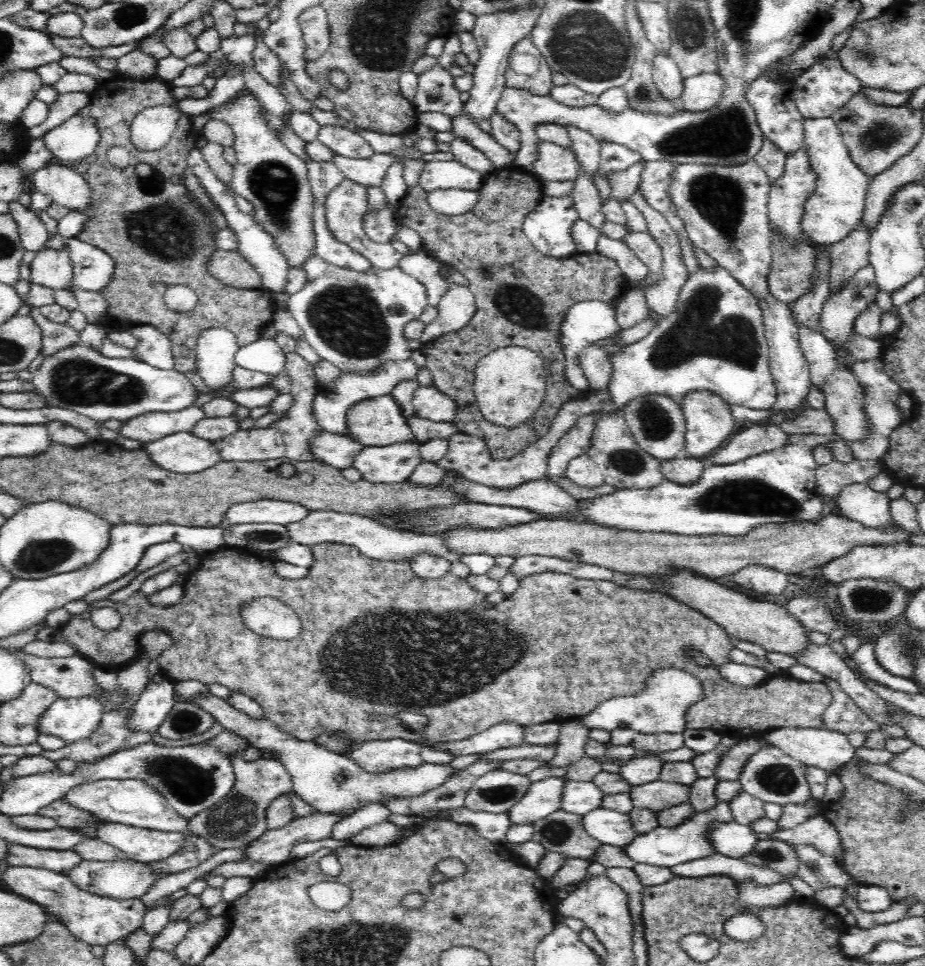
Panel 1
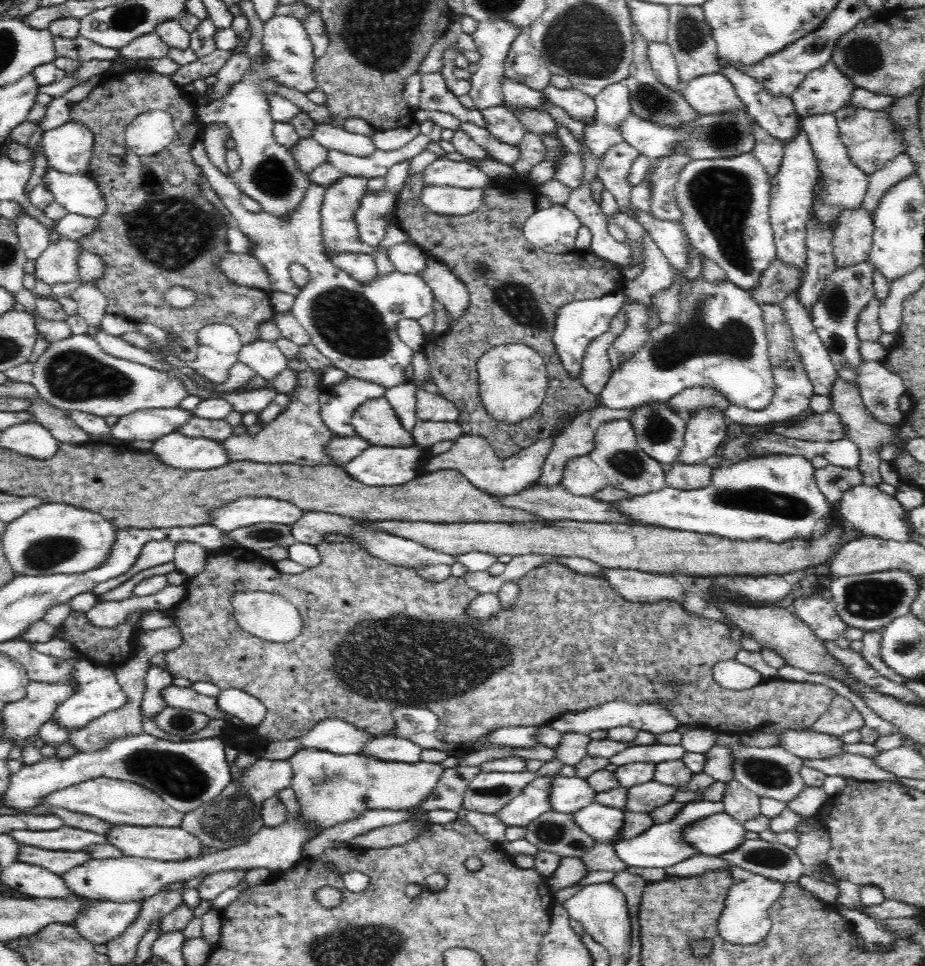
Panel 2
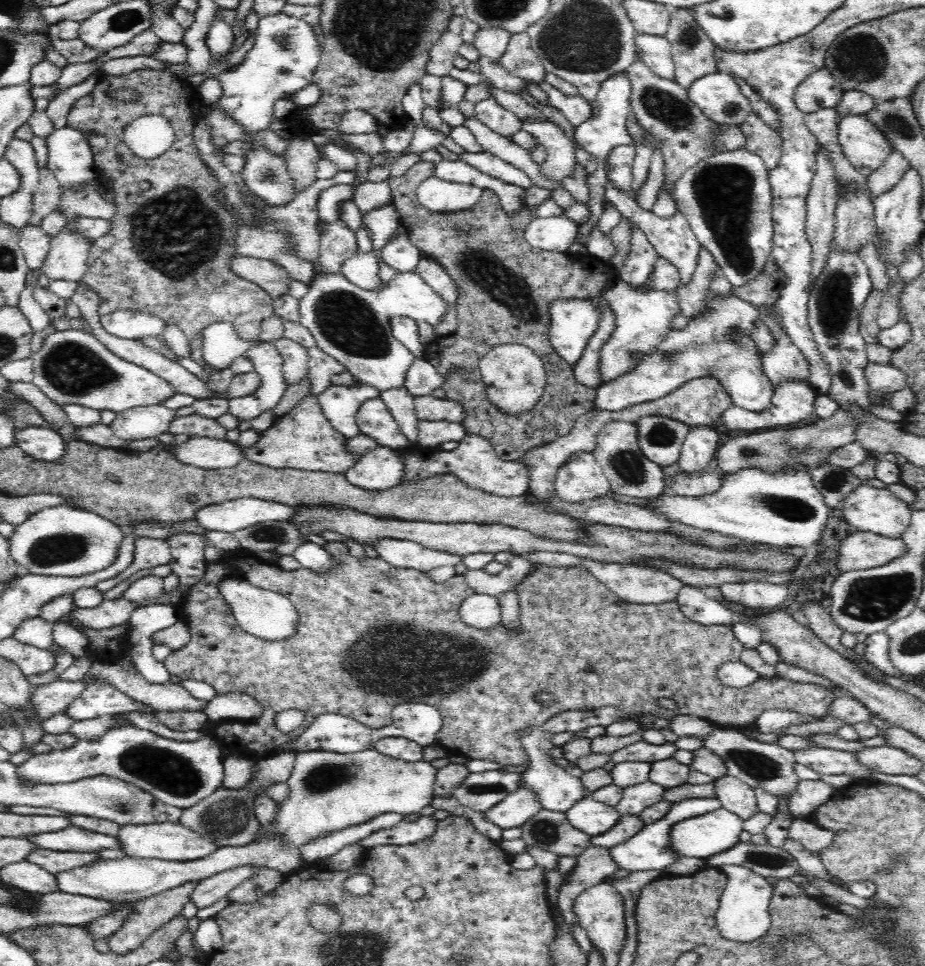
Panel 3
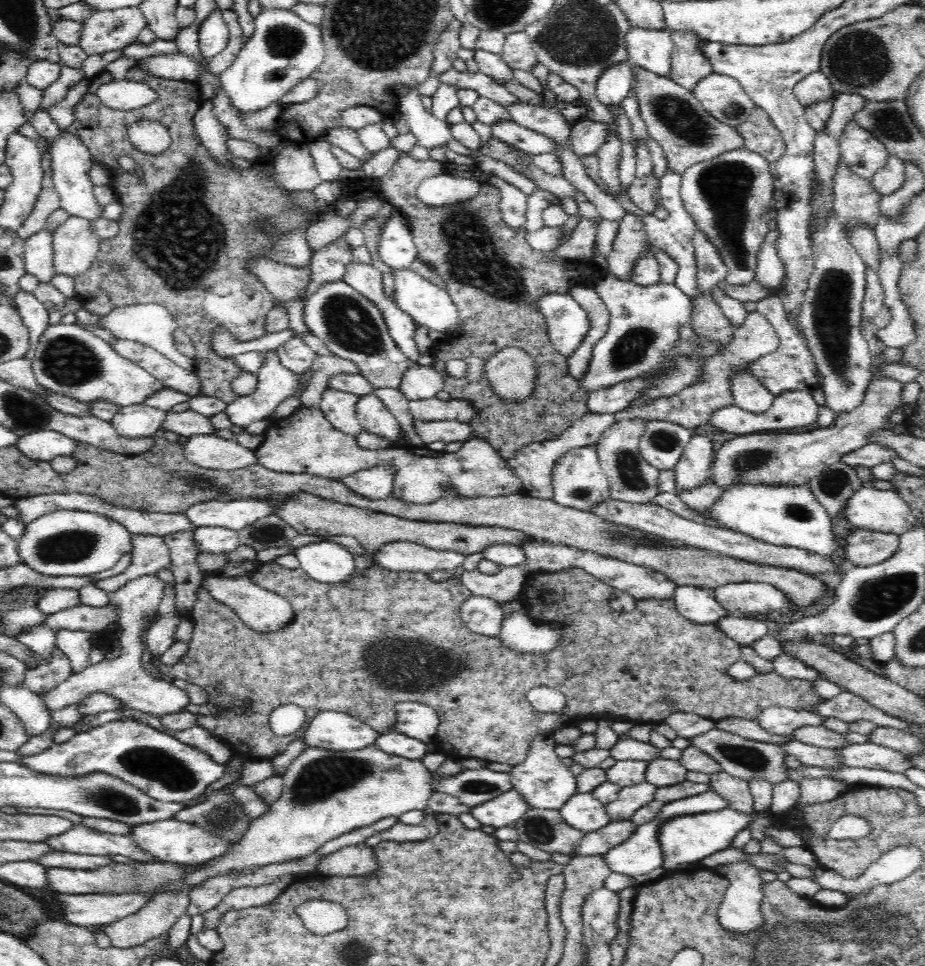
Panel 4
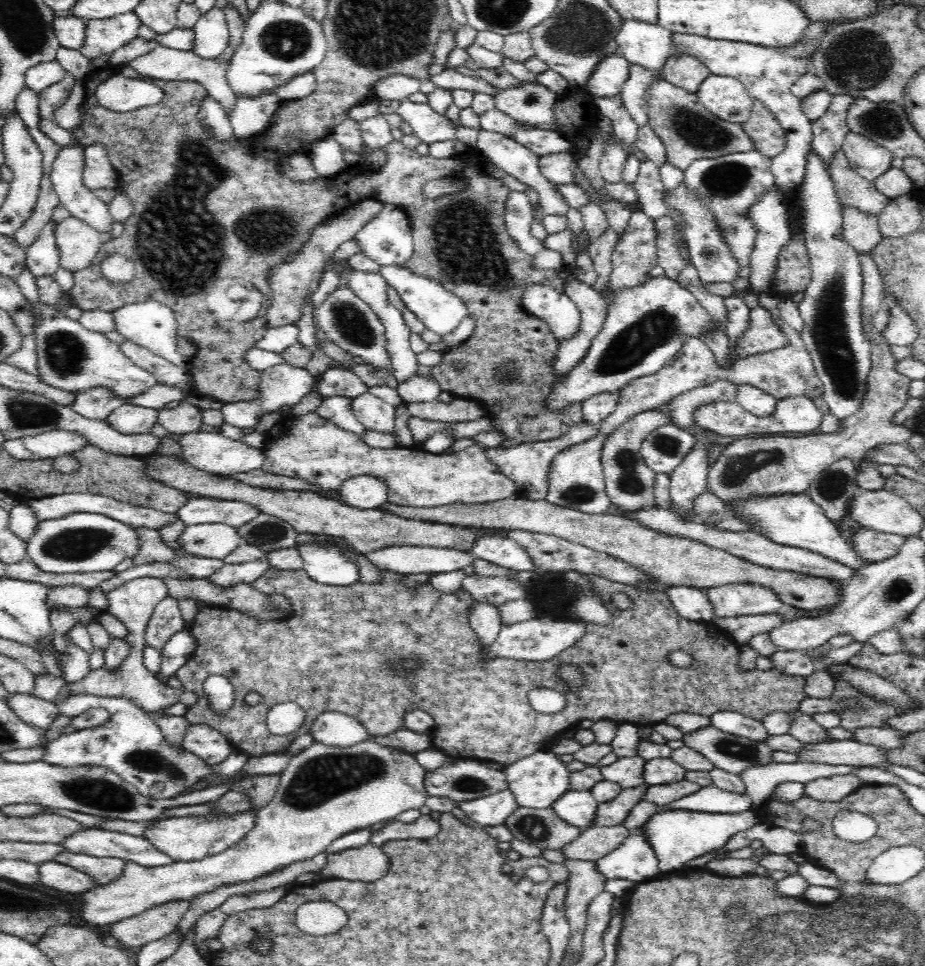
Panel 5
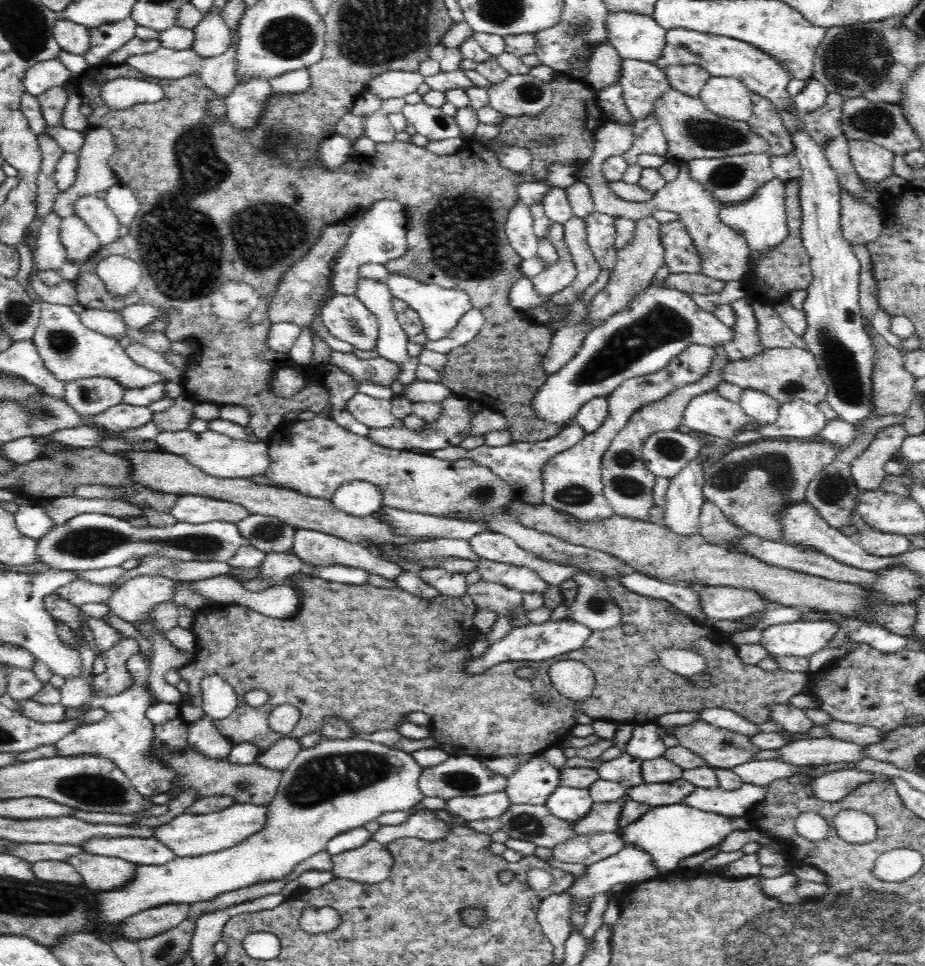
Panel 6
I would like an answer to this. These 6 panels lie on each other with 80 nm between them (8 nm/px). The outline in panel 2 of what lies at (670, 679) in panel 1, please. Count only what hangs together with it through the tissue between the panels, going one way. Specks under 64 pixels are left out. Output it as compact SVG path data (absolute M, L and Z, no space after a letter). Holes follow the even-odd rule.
M614 700L612 702L606 702L600 704L600 706L592 707L583 711L568 711L563 712L555 719L551 719L548 722L552 729L558 730L558 732L578 732L589 735L594 730L610 730L610 728L616 728L616 726L632 726L637 732L647 731L654 735L662 734L664 732L676 731L676 728L680 726L680 722L672 716L669 708L657 704L657 702L642 702L642 704L632 704L624 700Z

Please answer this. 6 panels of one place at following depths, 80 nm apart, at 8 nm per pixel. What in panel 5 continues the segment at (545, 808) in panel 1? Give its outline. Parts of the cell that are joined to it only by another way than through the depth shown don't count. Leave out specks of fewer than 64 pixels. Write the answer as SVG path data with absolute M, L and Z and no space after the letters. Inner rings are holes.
M506 790L474 800L457 802L457 807L478 827L504 825L505 820L518 810L519 804L512 791Z

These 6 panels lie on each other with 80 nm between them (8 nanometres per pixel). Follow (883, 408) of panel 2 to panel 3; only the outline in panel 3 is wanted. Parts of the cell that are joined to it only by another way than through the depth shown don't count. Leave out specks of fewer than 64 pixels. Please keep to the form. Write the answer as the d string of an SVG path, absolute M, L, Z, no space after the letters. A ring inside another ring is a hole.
M869 363L864 368L868 379L869 400L874 405L880 398L890 398L895 392L907 386L906 373L892 364Z

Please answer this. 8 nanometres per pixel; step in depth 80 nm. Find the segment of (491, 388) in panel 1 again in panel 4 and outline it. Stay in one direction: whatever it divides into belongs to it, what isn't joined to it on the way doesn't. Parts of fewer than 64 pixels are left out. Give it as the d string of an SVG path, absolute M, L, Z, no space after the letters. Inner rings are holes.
M502 348L484 366L486 378L499 398L524 402L534 392L535 359L521 348Z

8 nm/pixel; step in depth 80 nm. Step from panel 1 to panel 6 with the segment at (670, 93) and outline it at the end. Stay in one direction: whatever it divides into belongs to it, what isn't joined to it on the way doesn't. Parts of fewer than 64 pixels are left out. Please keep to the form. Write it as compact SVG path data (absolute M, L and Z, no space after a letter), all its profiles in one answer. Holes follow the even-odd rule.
M610 11L606 17L606 30L607 42L618 51L622 59L642 60L653 64L666 46L667 30L653 16L630 11Z

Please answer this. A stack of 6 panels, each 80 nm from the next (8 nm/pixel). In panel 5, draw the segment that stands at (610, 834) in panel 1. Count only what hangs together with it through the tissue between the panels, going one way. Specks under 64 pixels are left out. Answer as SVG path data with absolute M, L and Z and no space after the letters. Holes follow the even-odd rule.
M568 789L552 807L562 820L583 830L593 826L598 805L591 790Z

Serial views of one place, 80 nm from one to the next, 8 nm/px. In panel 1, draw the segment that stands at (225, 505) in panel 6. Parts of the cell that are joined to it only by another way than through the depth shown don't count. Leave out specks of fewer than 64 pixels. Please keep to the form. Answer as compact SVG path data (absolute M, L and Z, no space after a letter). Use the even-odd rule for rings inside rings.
M260 499L236 503L226 511L221 525L274 523L288 526L308 516L308 510L301 504L276 499Z

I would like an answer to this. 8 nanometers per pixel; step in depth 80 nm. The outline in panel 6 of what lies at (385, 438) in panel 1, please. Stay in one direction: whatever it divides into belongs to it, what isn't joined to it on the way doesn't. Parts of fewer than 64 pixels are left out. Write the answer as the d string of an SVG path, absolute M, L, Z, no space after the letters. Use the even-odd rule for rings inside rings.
M360 392L347 403L347 411L371 429L390 428L396 423L389 400L376 399Z

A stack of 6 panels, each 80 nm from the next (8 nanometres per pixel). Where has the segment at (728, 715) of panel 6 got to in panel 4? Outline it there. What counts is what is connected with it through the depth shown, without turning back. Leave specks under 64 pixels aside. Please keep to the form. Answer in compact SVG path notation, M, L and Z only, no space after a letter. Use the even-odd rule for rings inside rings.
M724 717L715 721L715 724L719 730L734 733L747 740L754 740L756 742L761 741L762 743L771 743L780 746L780 744L786 744L788 740L796 740L794 739L794 734L788 737L771 734L756 719Z

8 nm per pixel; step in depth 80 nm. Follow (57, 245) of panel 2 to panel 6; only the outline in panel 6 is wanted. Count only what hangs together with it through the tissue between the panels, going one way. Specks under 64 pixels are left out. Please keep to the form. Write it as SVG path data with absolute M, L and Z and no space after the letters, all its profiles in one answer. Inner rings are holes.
M76 214L61 219L60 241L66 250L67 261L75 262L79 267L102 248L99 237Z

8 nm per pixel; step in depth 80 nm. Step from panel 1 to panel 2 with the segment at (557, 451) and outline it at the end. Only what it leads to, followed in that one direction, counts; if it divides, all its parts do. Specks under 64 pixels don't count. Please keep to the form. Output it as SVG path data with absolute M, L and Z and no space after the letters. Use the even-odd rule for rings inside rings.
M598 404L596 408L574 416L569 426L562 430L562 433L553 440L552 448L544 459L545 463L542 465L541 475L538 477L536 483L540 486L556 486L556 484L559 484L562 480L563 468L566 466L568 460L577 456L588 455L589 452L592 452L595 434L604 422L622 420L622 418L630 420L632 414L634 414L634 409L632 408L614 409Z

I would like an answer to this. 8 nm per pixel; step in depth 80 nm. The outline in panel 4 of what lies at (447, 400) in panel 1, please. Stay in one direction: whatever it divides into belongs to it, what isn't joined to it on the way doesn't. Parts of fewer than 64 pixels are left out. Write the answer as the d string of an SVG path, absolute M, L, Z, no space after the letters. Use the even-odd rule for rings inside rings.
M437 397L427 400L414 400L409 404L414 419L432 422L436 420L457 420L470 423L476 416L474 405L468 400L439 400Z

